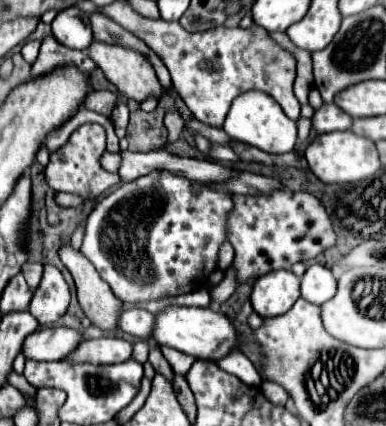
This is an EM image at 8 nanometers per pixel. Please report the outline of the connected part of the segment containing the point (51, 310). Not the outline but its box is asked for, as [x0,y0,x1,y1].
[29,265,69,323]

